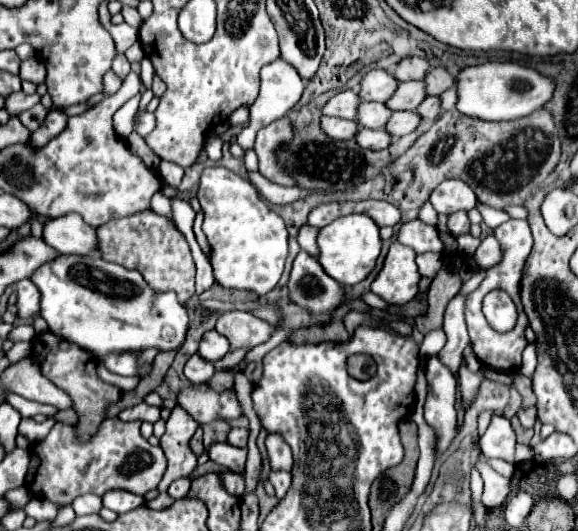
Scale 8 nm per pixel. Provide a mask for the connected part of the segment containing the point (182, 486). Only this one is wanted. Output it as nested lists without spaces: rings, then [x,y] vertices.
[[[188,477],[176,479],[176,481],[168,487],[168,495],[174,497],[174,499],[182,499],[182,497],[186,497],[188,491],[190,491],[190,479],[188,479]]]

